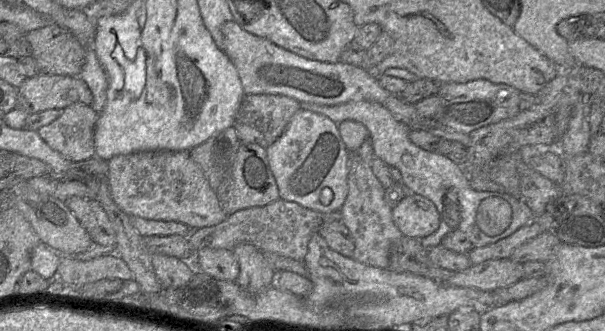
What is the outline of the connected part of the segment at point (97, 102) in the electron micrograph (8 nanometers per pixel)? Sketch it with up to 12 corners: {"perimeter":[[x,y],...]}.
{"perimeter":[[86,49],[79,76],[92,93],[91,108],[99,114],[109,83],[94,49]]}

